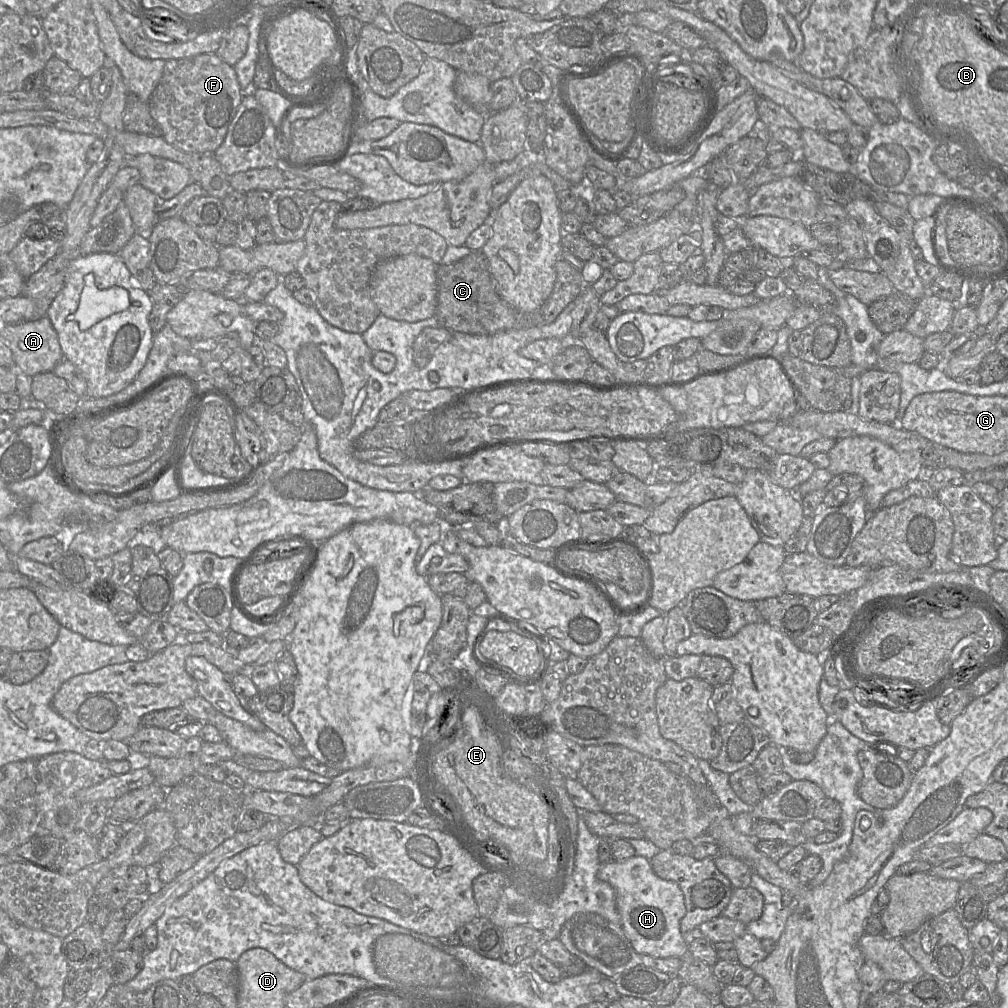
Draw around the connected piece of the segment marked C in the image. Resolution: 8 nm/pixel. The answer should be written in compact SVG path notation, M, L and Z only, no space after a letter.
M472 251L469 255L448 265L438 264L434 317L440 327L451 332L475 335L492 335L500 331L528 329L550 324L569 303L577 298L584 287L581 271L566 260L558 259L555 270L556 280L550 296L537 310L522 312L508 304L498 294L488 260L482 251Z

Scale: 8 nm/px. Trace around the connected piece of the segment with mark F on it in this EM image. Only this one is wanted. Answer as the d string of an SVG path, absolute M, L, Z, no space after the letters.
M205 53L167 60L148 107L167 143L188 153L214 153L223 143L243 95L234 67L215 53Z

